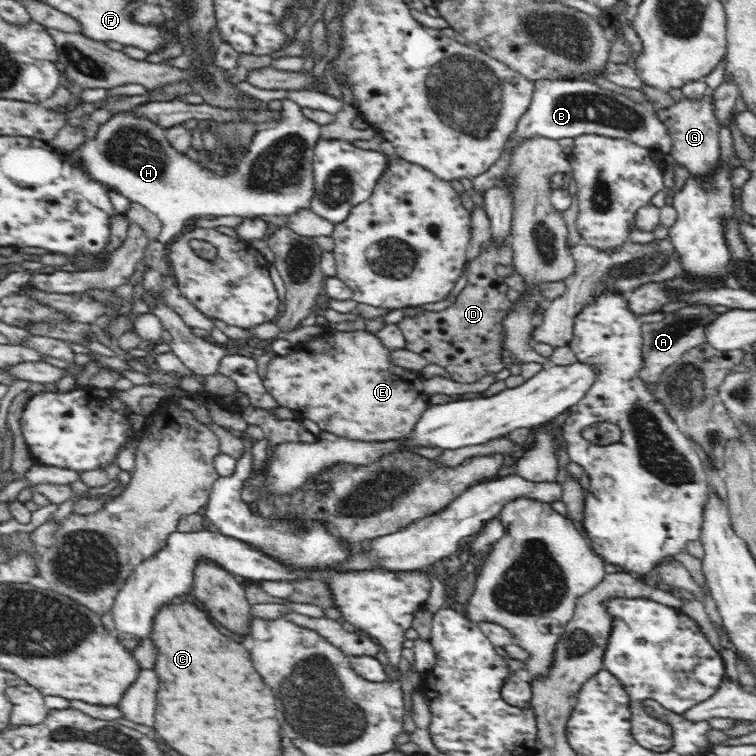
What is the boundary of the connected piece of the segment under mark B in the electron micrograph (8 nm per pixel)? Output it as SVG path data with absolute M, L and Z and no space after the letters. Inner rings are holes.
M548 80L534 82L534 92L529 109L521 116L516 130L510 136L501 157L480 176L473 179L474 192L486 192L496 187L509 165L511 150L524 139L546 137L554 140L573 138L583 134L622 138L632 141L639 147L648 148L660 154L672 150L672 139L668 129L654 113L650 102L637 103L632 99L584 80Z

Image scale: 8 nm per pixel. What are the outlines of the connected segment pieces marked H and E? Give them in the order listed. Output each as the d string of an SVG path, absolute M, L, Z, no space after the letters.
M282 99L282 109L281 117L279 121L276 121L274 128L257 130L252 136L252 142L250 146L246 148L246 151L242 154L242 158L238 162L238 172L234 174L224 174L219 175L217 172L212 172L205 166L200 166L194 160L190 159L188 155L184 152L178 152L169 142L165 135L165 129L158 126L156 122L148 120L147 118L142 118L141 116L135 116L135 112L128 110L120 110L120 112L112 113L112 116L103 124L100 124L97 135L95 139L90 139L87 143L83 143L78 147L80 149L80 156L77 157L77 162L81 166L86 175L90 175L94 178L95 182L100 182L103 186L107 188L114 188L119 193L128 198L131 202L136 202L144 207L146 207L150 212L153 212L156 217L161 220L163 230L162 233L158 235L158 242L169 244L171 241L180 236L184 230L190 227L190 224L199 218L204 218L204 216L242 216L244 219L258 219L258 216L285 216L293 215L302 209L310 209L310 199L314 196L314 173L313 173L313 154L314 146L318 142L318 138L321 138L321 125L313 120L306 118L306 115L302 113L302 109L290 99Z
M332 329L321 338L295 347L291 355L274 356L266 366L263 384L280 407L302 412L305 419L318 424L324 432L366 442L404 440L410 438L420 416L430 407L429 396L424 393L423 375L392 364L389 359L391 352L382 346L381 338L374 333Z

